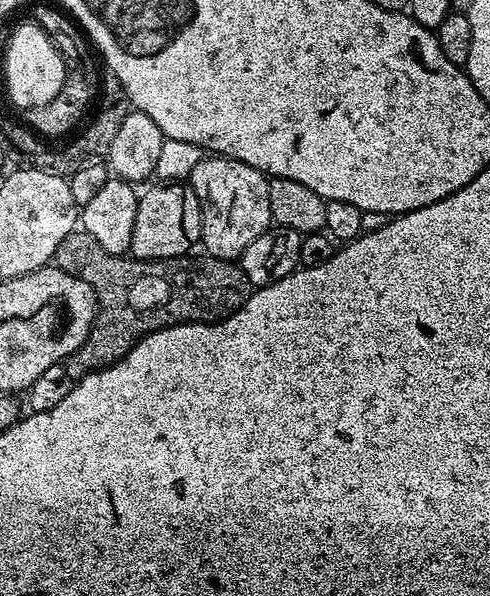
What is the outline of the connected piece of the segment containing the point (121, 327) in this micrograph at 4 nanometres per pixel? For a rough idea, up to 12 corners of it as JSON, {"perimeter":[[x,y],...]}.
{"perimeter":[[91,234],[59,242],[56,267],[113,292],[113,344],[127,355],[171,324],[216,324],[251,291],[208,254],[134,260]]}

